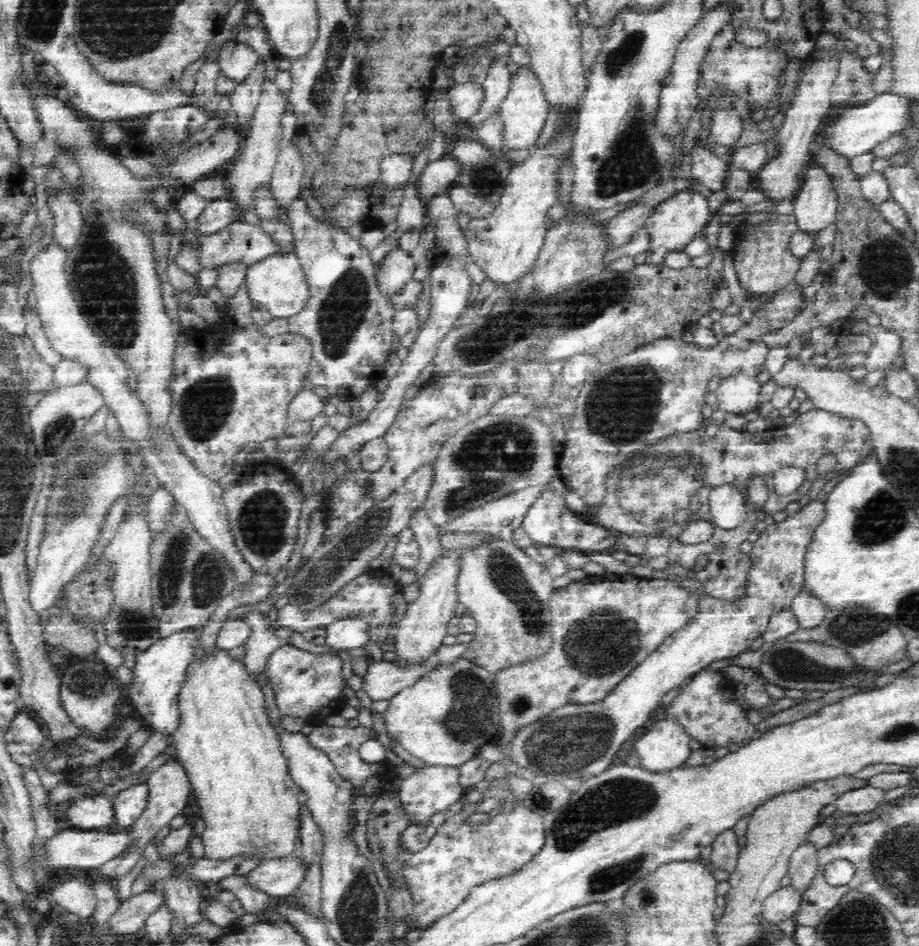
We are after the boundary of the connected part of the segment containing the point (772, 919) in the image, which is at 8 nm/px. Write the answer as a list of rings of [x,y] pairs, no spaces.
[[[789,879],[763,902],[763,916],[770,923],[779,923],[791,918],[800,904],[801,892]]]

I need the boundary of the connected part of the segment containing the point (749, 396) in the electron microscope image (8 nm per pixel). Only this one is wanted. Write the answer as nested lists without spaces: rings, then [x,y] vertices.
[[[738,373],[723,377],[714,392],[717,405],[726,412],[743,414],[760,404],[761,385],[756,375]]]

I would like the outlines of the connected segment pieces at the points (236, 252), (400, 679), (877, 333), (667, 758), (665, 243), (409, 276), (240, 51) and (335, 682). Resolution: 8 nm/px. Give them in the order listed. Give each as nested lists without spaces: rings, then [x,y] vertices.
[[[238,220],[235,223],[229,224],[226,228],[220,230],[220,232],[205,235],[204,247],[202,247],[202,256],[198,255],[201,261],[201,265],[222,265],[223,263],[240,260],[246,265],[258,264],[262,262],[264,258],[268,256],[276,256],[282,254],[297,254],[298,250],[297,242],[293,236],[290,236],[288,240],[278,240],[264,232],[258,225],[248,224],[246,221]]]
[[[365,648],[351,649],[352,656],[362,657],[367,663],[363,678],[363,688],[374,700],[389,699],[403,688],[408,688],[422,679],[428,679],[440,666],[435,659],[375,661],[366,655]]]
[[[881,325],[873,326],[864,332],[872,339],[868,350],[869,357],[864,365],[870,372],[874,369],[887,368],[901,352],[901,336],[895,328]]]
[[[664,716],[648,726],[648,730],[634,742],[634,750],[646,769],[672,769],[689,756],[691,734],[677,720]]]
[[[690,189],[676,192],[673,196],[662,201],[656,210],[644,226],[651,236],[651,242],[646,251],[647,263],[660,263],[664,253],[674,251],[689,243],[698,232],[704,231],[712,216],[709,211],[708,198],[700,192],[690,191]]]
[[[394,249],[373,267],[378,294],[393,300],[395,296],[400,295],[405,290],[406,284],[414,280],[416,264],[409,254]]]
[[[232,40],[218,54],[217,64],[224,76],[242,84],[251,70],[260,63],[257,53],[246,44]]]
[[[288,643],[270,652],[264,660],[264,674],[272,686],[280,716],[298,718],[307,724],[325,718],[330,702],[344,696],[344,662],[339,655],[330,652],[314,654]]]

